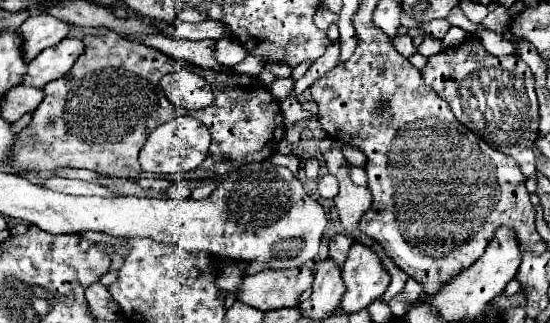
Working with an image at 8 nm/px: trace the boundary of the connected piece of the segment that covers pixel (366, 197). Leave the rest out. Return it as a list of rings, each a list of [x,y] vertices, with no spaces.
[[[350,178],[340,182],[340,192],[334,198],[334,206],[340,214],[340,222],[342,226],[350,232],[350,236],[358,242],[362,242],[364,246],[376,250],[378,254],[386,254],[386,250],[382,248],[382,244],[378,240],[370,240],[370,236],[366,236],[364,232],[358,230],[358,222],[364,216],[364,212],[368,212],[368,206],[372,206],[372,194],[368,190],[368,186],[356,186]]]

